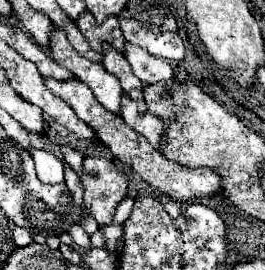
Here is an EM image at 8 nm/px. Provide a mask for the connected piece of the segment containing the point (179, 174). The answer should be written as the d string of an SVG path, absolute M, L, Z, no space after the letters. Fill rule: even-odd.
M45 79L45 85L57 95L61 97L75 113L79 119L83 119L93 131L95 135L109 147L109 151L129 169L133 169L145 183L149 183L153 189L159 189L161 193L169 195L173 201L177 203L185 203L193 197L213 197L223 193L223 185L221 185L221 177L215 177L215 173L209 167L199 167L199 169L191 169L191 167L181 167L177 163L171 163L163 157L163 153L159 149L151 149L149 141L135 133L119 115L113 115L111 111L107 111L103 105L99 105L99 101L95 99L95 95L91 93L91 89L87 85L83 85L81 81L73 79L73 81L55 81L55 79Z

